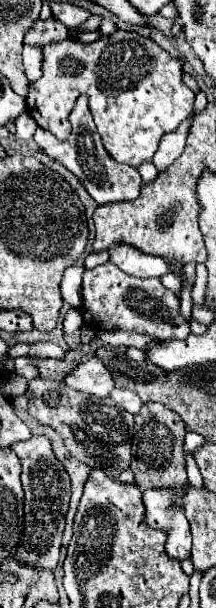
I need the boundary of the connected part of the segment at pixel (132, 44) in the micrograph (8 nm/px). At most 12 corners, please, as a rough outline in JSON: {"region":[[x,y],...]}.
{"region":[[124,28],[44,48],[26,106],[66,140],[80,94],[120,164],[194,108],[182,64]]}

